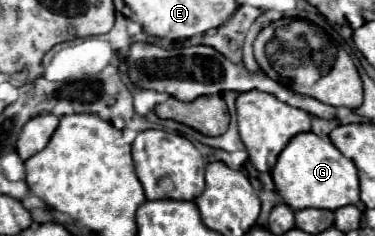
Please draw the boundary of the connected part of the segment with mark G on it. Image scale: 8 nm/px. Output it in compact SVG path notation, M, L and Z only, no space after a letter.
M311 131L299 133L291 139L291 143L281 151L271 177L277 193L293 211L307 207L335 211L339 207L359 203L359 177L355 163L341 155L329 137L319 137Z

